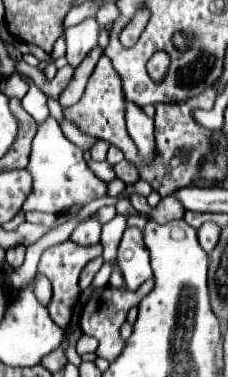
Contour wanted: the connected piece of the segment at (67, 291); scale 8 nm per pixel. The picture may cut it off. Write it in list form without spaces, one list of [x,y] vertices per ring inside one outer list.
[[[64,241],[60,245],[54,245],[54,247],[48,247],[40,259],[40,265],[38,265],[38,271],[42,275],[46,275],[54,287],[54,295],[52,295],[52,301],[48,305],[48,311],[50,311],[50,317],[62,327],[66,329],[68,323],[70,323],[70,315],[72,315],[72,307],[76,303],[76,297],[78,297],[78,275],[82,271],[82,267],[98,257],[102,253],[102,245],[94,245],[94,247],[80,247],[72,241]]]

